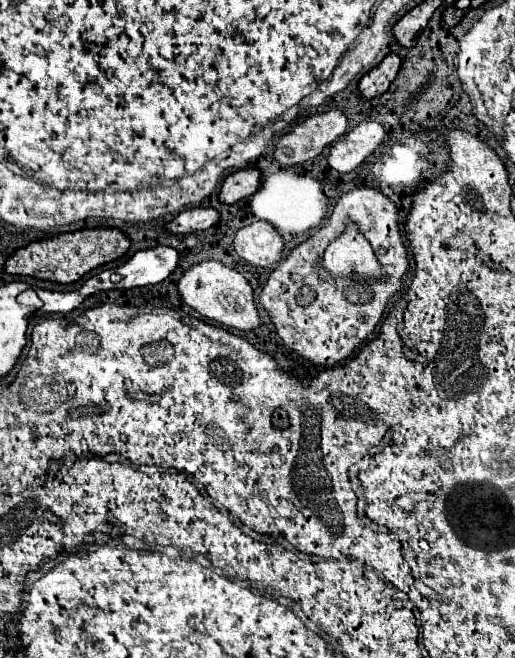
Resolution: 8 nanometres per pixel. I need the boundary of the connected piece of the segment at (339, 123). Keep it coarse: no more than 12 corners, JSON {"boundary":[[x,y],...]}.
{"boundary":[[339,109],[281,135],[273,159],[305,163],[347,131]]}

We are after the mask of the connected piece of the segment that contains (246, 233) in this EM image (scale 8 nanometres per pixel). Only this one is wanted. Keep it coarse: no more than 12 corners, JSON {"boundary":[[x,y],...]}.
{"boundary":[[255,221],[237,231],[235,253],[251,265],[281,259],[283,239]]}

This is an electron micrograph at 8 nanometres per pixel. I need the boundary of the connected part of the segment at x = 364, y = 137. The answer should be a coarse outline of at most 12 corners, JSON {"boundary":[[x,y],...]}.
{"boundary":[[377,121],[357,123],[329,153],[329,167],[349,173],[381,143]]}

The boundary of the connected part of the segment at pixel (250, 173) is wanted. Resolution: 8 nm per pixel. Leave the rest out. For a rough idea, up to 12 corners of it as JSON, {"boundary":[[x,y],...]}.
{"boundary":[[257,169],[229,175],[219,201],[233,205],[253,195],[261,185]]}

